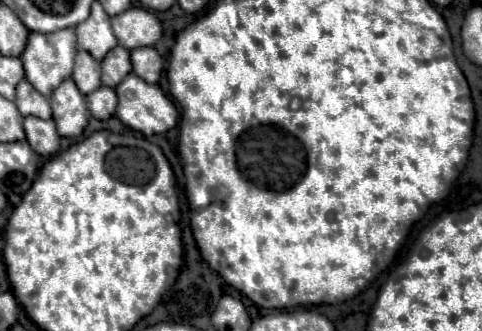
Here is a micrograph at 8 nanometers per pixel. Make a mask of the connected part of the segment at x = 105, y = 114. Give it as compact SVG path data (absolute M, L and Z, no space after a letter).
M99 87L97 91L89 93L85 99L87 99L89 111L91 111L91 115L95 119L105 121L105 119L115 115L115 103L117 103L117 99L115 99L115 91L111 87Z

